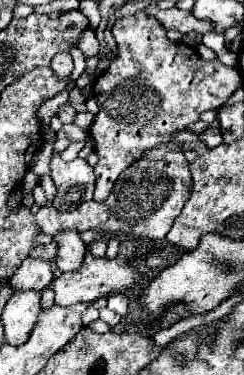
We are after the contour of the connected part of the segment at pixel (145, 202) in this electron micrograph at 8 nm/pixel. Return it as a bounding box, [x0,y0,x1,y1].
[35,151,191,241]

